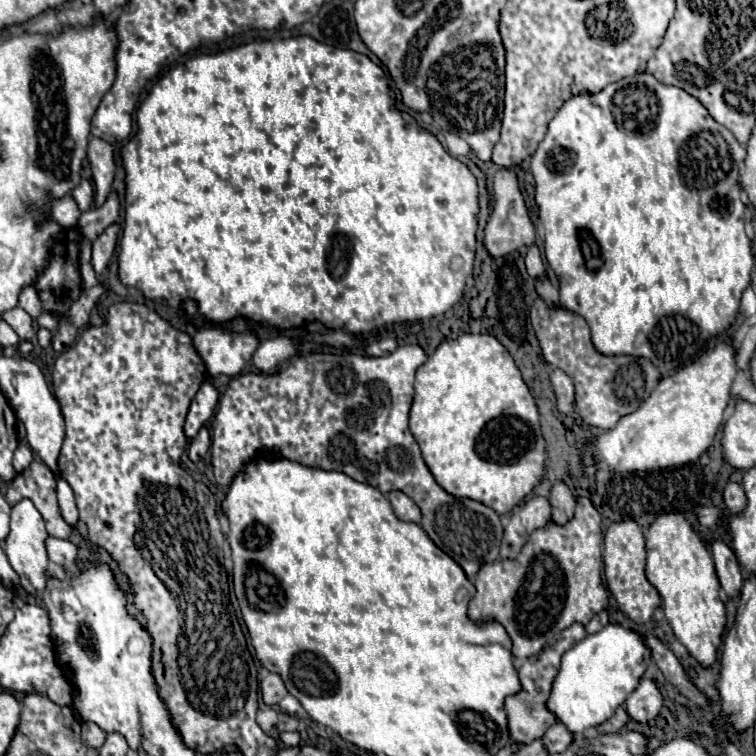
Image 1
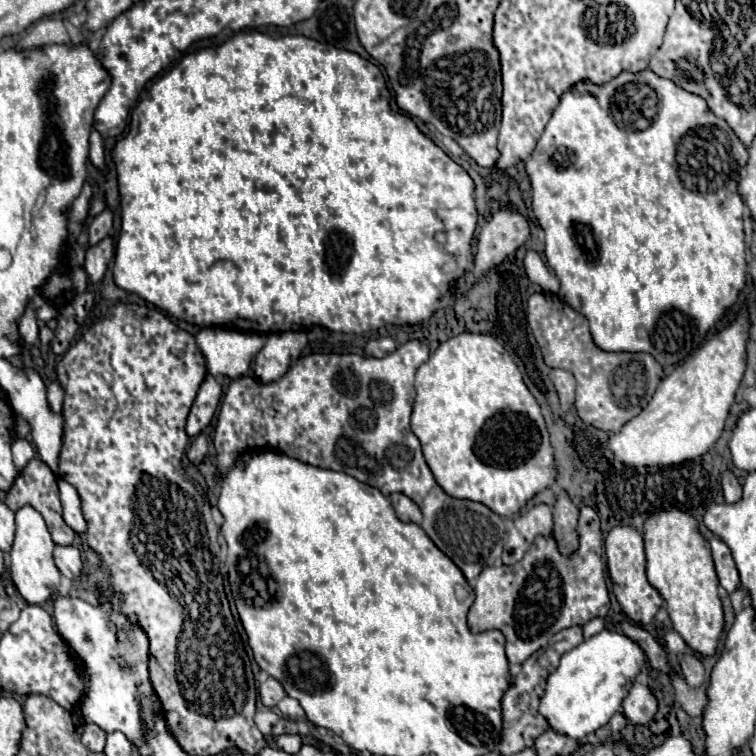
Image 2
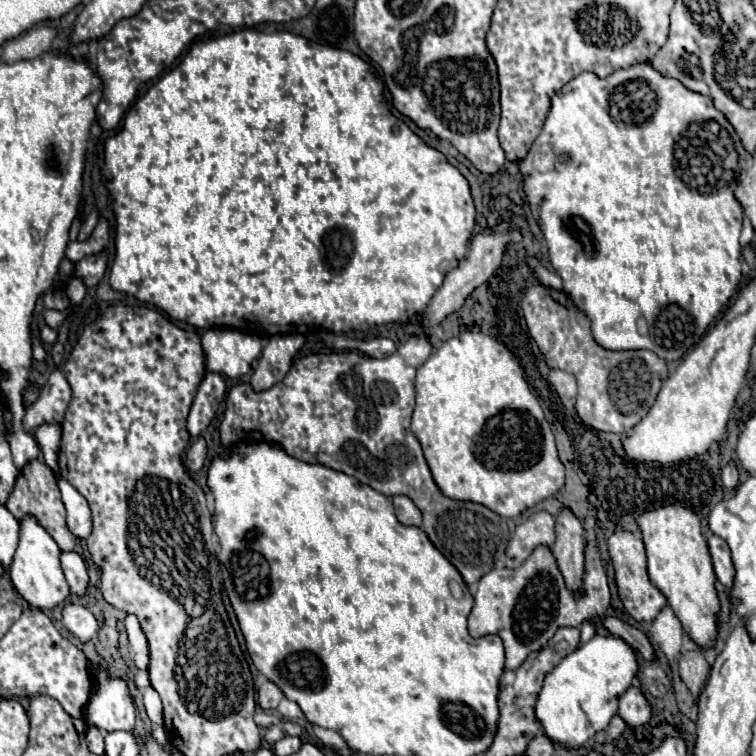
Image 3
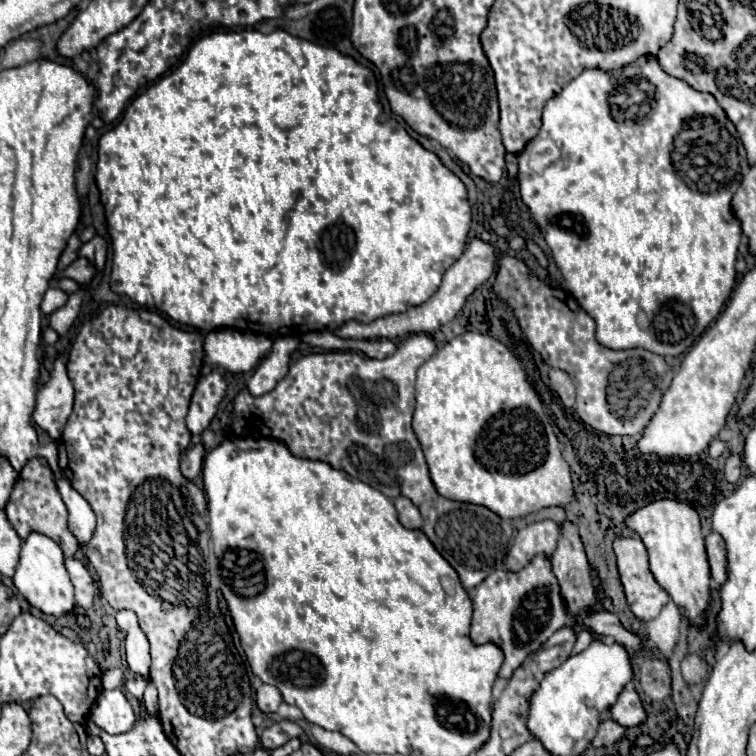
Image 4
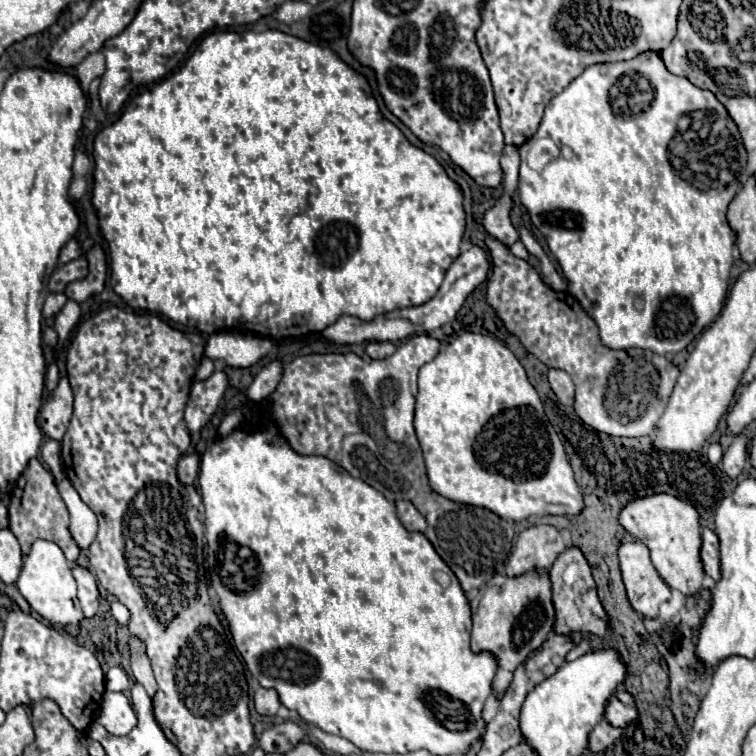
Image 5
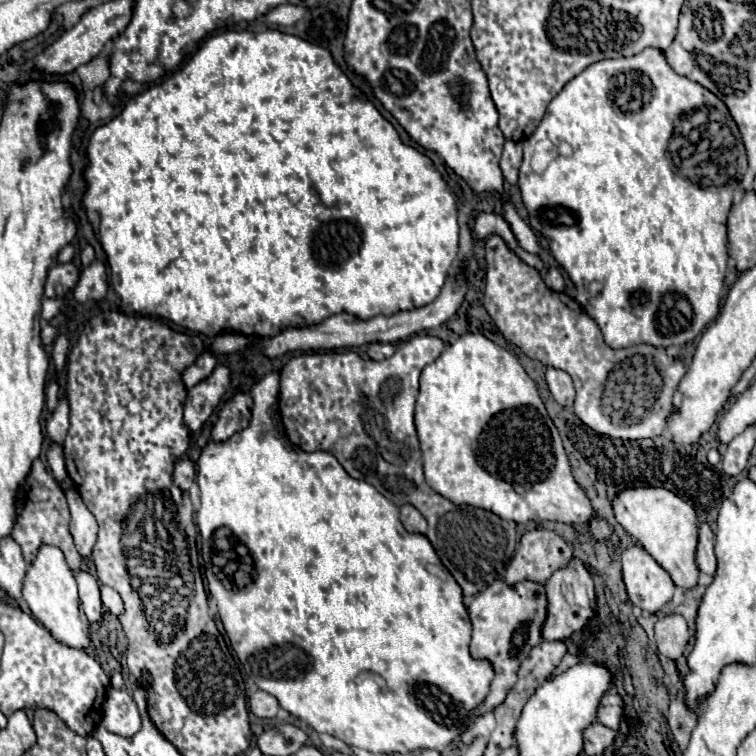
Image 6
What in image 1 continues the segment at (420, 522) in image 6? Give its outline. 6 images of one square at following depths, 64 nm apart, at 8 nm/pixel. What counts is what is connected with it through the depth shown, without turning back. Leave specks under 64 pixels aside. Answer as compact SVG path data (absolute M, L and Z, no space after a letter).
M394 490L390 494L390 502L392 502L392 508L394 508L394 514L404 520L404 522L420 522L420 508L414 504L412 498L408 498L404 492L398 492Z

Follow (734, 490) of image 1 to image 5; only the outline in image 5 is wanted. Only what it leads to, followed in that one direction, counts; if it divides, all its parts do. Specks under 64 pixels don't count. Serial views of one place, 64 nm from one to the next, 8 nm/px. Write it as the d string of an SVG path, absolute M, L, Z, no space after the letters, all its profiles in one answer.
M736 436L734 442L730 444L730 448L724 452L724 472L730 476L730 478L738 478L744 464L746 464L746 446L748 446L748 440L744 436Z

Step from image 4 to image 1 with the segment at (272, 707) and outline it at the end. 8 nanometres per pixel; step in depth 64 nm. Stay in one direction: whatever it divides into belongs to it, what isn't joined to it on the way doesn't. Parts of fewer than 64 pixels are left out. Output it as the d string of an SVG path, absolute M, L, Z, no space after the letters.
M270 672L262 682L260 682L260 692L262 692L262 700L266 704L278 704L286 694L288 690L284 688L284 682L280 678L280 674L274 674Z

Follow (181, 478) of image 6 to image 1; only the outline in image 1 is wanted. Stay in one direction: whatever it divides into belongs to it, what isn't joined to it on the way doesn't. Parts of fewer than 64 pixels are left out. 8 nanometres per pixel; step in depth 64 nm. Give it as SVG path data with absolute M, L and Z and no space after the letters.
M204 426L204 428L196 434L196 438L192 438L192 442L190 442L190 448L188 448L190 460L192 460L192 462L198 462L198 460L208 452L208 448L210 448L210 432L208 432L208 428Z

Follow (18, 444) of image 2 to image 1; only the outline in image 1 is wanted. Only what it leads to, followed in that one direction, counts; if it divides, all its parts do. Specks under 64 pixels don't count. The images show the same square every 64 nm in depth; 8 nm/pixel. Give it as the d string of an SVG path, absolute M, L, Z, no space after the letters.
M18 446L16 452L14 452L14 462L12 462L12 466L16 468L16 472L22 472L32 460L34 460L32 450L30 450L28 446Z

